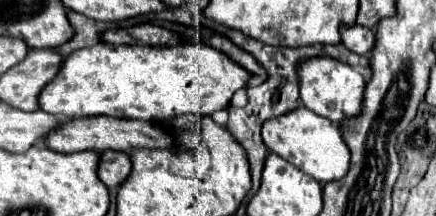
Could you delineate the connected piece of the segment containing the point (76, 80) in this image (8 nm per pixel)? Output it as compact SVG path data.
M98 43L64 59L56 81L46 85L40 93L40 109L66 119L108 115L160 123L186 113L210 117L226 109L232 95L246 87L250 77L252 73L206 43L158 49Z

